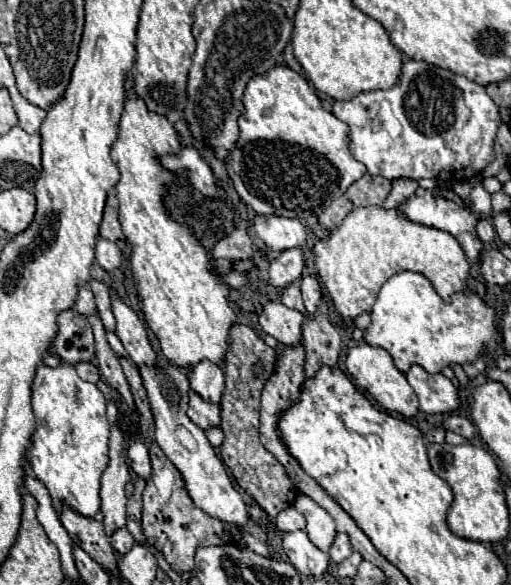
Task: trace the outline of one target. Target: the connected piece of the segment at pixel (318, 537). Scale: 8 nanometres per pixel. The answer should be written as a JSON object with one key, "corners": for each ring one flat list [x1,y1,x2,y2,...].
{"corners":[[299,496,295,500,295,508,307,520,307,536,309,536,309,540,317,548,327,552,331,548,331,544,333,544,335,534,337,534,333,518,321,506,317,506,311,498,307,498,307,496]]}

